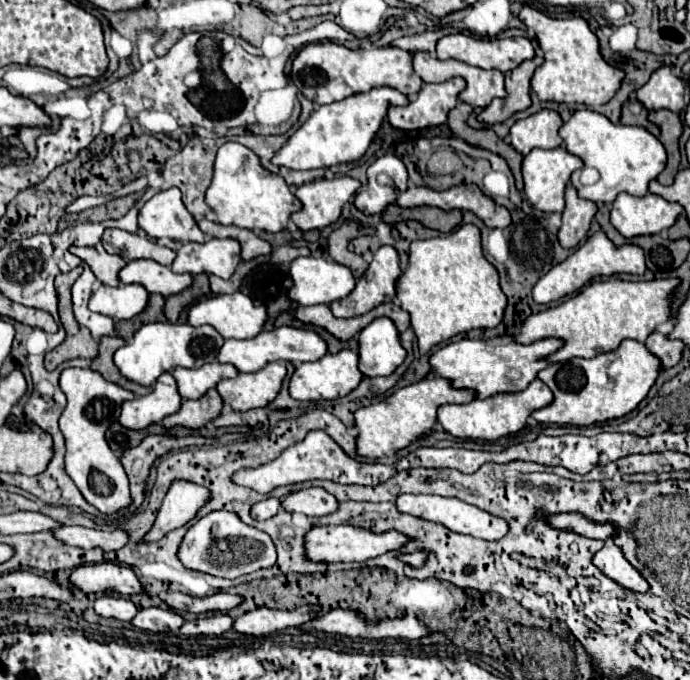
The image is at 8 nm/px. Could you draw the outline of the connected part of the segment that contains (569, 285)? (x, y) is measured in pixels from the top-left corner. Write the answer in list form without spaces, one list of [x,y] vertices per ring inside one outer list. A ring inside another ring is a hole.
[[[599,230],[593,236],[589,236],[581,244],[581,248],[577,252],[573,252],[567,260],[553,266],[543,278],[539,278],[539,282],[533,286],[533,300],[537,304],[549,304],[553,300],[559,300],[563,296],[569,296],[569,294],[577,292],[583,284],[587,284],[593,278],[611,276],[611,274],[639,274],[641,276],[646,270],[646,258],[641,246],[637,246],[637,244],[615,246],[607,238],[605,232]]]

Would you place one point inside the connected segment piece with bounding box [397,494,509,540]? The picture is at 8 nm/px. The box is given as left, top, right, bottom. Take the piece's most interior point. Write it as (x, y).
(464, 518)

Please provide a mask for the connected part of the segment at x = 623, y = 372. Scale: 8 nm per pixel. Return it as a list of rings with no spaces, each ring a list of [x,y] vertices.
[[[623,340],[613,352],[599,354],[595,358],[573,358],[543,368],[537,378],[543,380],[551,392],[553,402],[531,416],[539,424],[571,424],[591,426],[621,418],[633,412],[647,396],[661,370],[661,362],[637,340]]]

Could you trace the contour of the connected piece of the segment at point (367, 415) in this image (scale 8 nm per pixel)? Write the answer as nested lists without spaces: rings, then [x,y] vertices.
[[[425,378],[417,384],[399,388],[391,396],[363,406],[355,412],[355,428],[359,430],[357,436],[357,454],[367,458],[383,458],[391,456],[401,448],[407,448],[411,442],[415,442],[419,436],[429,432],[437,418],[437,408],[449,402],[471,402],[475,398],[475,392],[471,390],[457,390],[451,386],[445,378]]]

